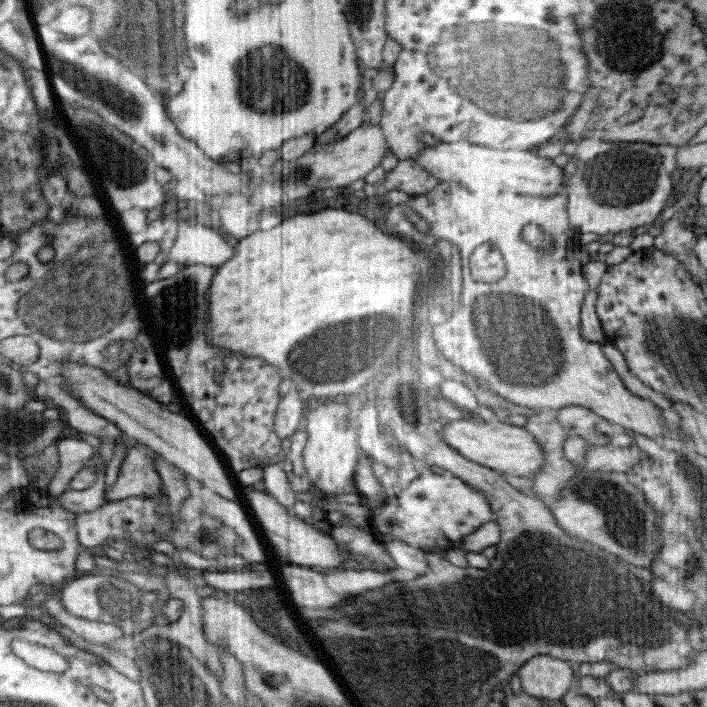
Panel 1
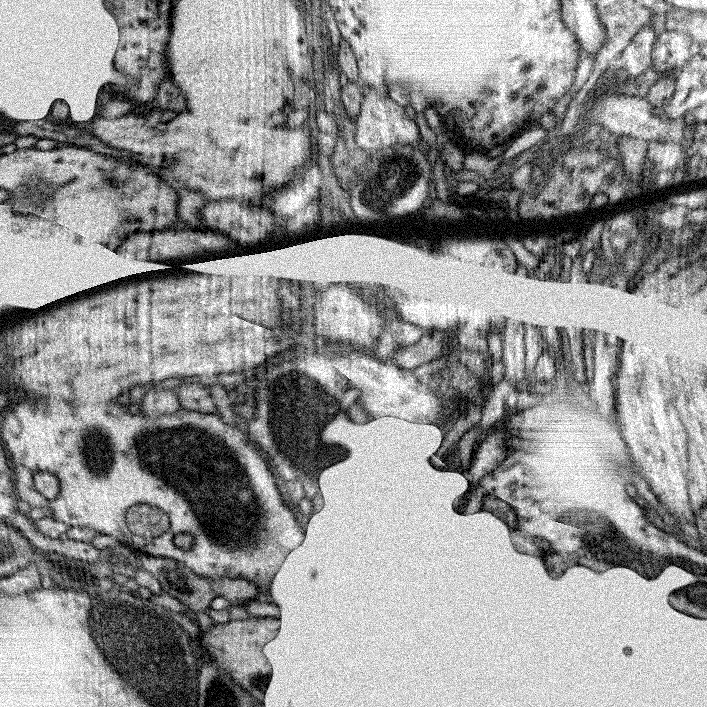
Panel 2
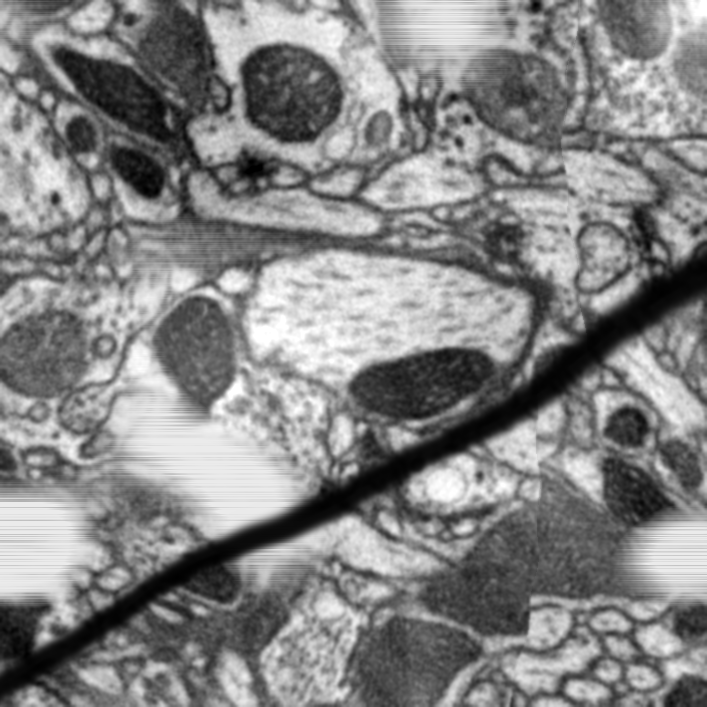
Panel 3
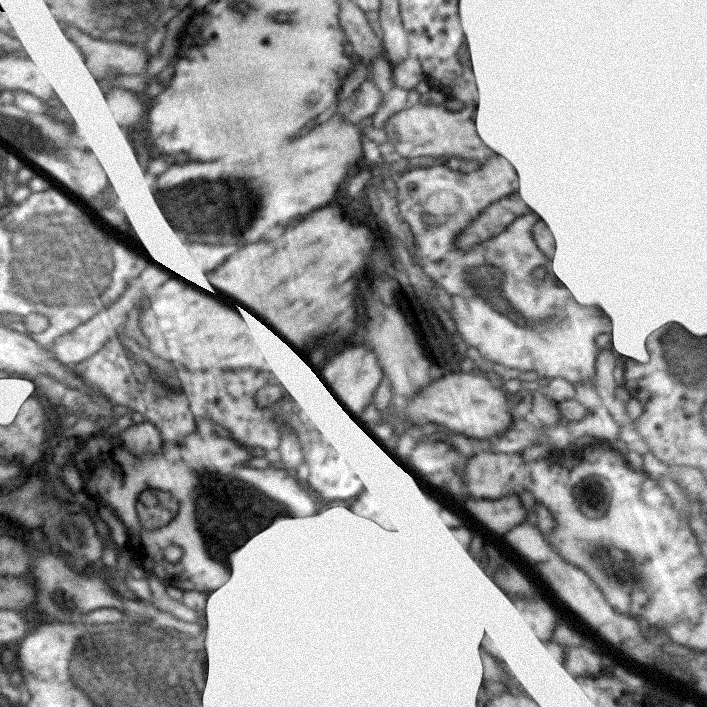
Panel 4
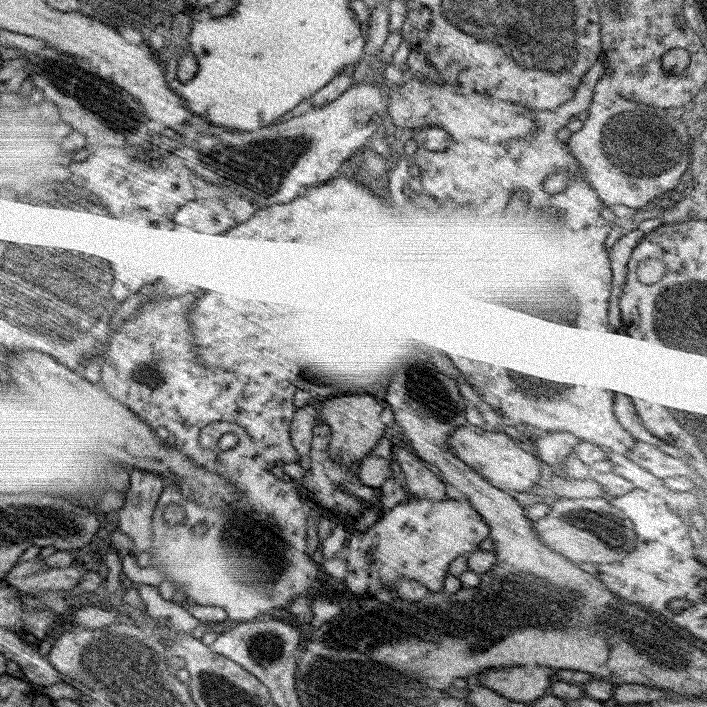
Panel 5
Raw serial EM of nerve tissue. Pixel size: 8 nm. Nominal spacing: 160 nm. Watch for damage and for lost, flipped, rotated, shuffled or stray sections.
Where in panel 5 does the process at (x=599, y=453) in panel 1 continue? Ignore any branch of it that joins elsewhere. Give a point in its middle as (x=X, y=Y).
(x=557, y=487)

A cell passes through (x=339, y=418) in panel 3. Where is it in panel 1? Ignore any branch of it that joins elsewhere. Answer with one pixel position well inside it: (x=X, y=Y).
(x=288, y=415)

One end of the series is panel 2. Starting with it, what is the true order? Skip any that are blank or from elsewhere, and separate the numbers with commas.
2, 4, 5, 1, 3

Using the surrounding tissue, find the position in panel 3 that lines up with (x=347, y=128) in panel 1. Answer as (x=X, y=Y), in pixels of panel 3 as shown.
(x=375, y=151)

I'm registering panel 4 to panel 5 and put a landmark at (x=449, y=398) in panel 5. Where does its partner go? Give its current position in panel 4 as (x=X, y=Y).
(x=456, y=351)

